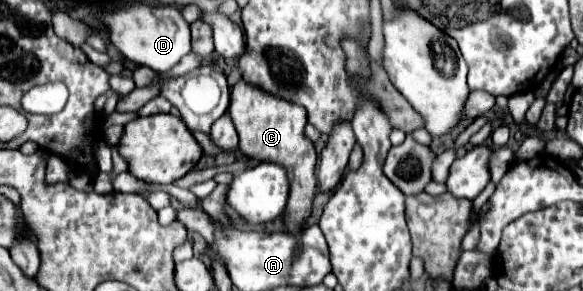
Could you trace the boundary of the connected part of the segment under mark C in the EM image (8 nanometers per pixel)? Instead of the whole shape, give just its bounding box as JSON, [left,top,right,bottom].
[230,79,316,233]

